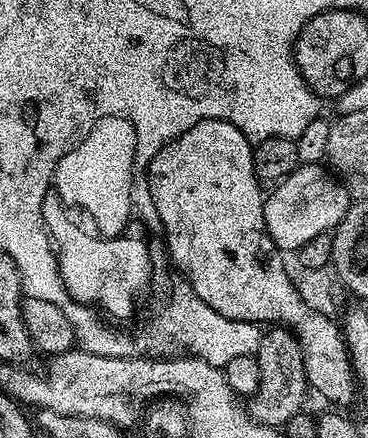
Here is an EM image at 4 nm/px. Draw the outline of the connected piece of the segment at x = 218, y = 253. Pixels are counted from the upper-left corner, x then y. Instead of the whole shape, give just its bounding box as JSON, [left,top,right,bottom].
[148,121,350,395]

